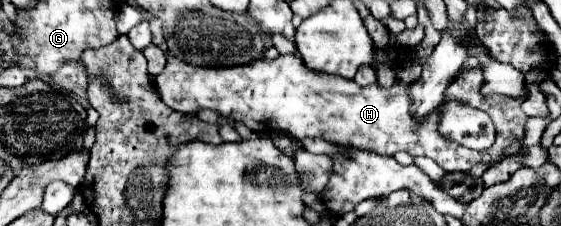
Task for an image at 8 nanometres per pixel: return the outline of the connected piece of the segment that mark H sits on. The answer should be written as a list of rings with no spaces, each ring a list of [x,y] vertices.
[[[167,53],[167,65],[157,81],[157,91],[163,103],[181,113],[197,113],[199,107],[207,107],[215,109],[229,121],[243,121],[259,135],[287,133],[293,135],[293,139],[323,137],[337,145],[369,149],[379,155],[407,151],[413,157],[431,157],[445,171],[469,171],[475,163],[495,165],[503,159],[503,151],[511,143],[523,141],[523,127],[527,121],[521,111],[523,101],[511,101],[511,97],[497,95],[485,97],[481,95],[481,87],[481,71],[469,69],[449,83],[445,99],[455,97],[457,101],[467,101],[467,105],[475,105],[475,109],[485,111],[491,117],[497,129],[497,141],[487,151],[471,151],[443,139],[437,129],[439,113],[435,111],[431,111],[423,123],[415,121],[409,111],[409,85],[395,83],[391,89],[385,89],[375,83],[359,87],[355,81],[307,69],[299,55],[279,55],[273,61],[259,59],[231,69],[197,69]]]

